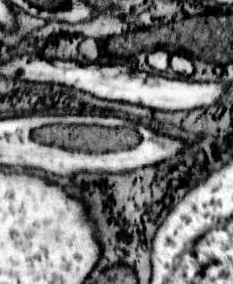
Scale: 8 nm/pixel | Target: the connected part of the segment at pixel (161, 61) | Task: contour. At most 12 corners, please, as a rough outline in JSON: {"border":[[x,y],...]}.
{"border":[[156,49],[148,55],[148,65],[164,73],[170,69],[170,53]]}

